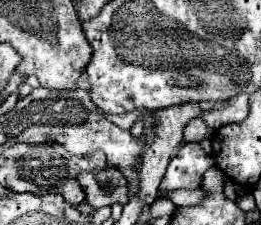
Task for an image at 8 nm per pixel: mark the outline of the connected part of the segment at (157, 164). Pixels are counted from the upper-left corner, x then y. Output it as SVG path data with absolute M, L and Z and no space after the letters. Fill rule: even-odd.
M198 102L178 104L158 112L158 122L156 122L158 134L142 166L142 198L146 198L146 202L152 202L156 198L158 182L162 180L162 174L166 172L170 158L180 148L184 126L188 124L188 120L196 116L200 116Z

